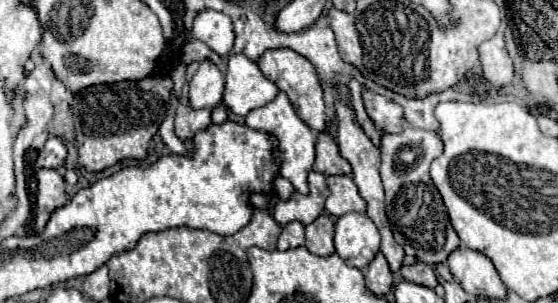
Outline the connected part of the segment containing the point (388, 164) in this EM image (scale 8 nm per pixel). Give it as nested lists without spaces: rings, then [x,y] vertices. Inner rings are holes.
[[[405,127],[401,133],[391,133],[391,135],[381,137],[381,179],[385,185],[387,217],[389,217],[395,241],[405,249],[405,255],[411,255],[419,263],[427,263],[427,265],[437,265],[437,263],[447,261],[447,257],[455,249],[461,247],[461,241],[459,241],[455,229],[451,227],[443,199],[429,177],[429,165],[441,153],[443,153],[441,137],[433,131],[425,131],[419,127]]]

